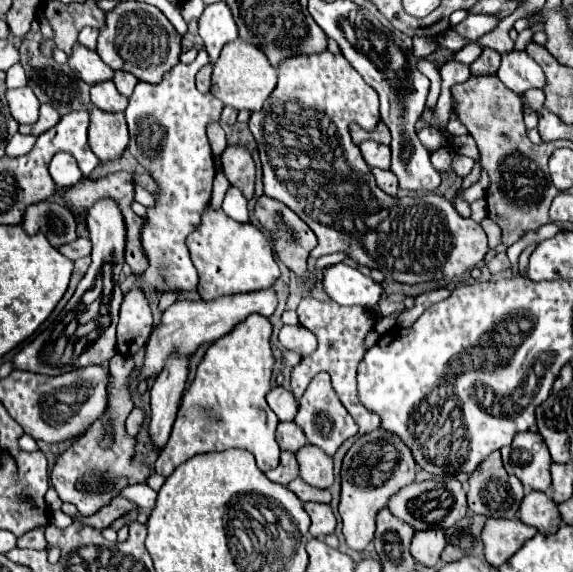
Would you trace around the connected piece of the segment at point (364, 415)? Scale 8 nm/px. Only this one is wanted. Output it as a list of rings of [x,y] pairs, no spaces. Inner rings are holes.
[[[302,297],[296,311],[298,311],[300,323],[316,333],[318,349],[312,355],[304,357],[292,369],[292,393],[294,393],[294,397],[298,399],[304,393],[304,389],[308,387],[308,383],[312,381],[312,377],[316,373],[326,371],[332,379],[332,387],[334,387],[336,395],[340,397],[342,405],[348,409],[348,413],[356,421],[356,425],[360,429],[358,435],[366,435],[366,433],[378,429],[380,419],[374,413],[370,413],[368,409],[364,409],[356,397],[356,367],[362,361],[362,355],[366,351],[362,341],[364,341],[366,333],[372,329],[370,311],[364,307],[340,307],[334,301],[316,301],[312,297]]]

